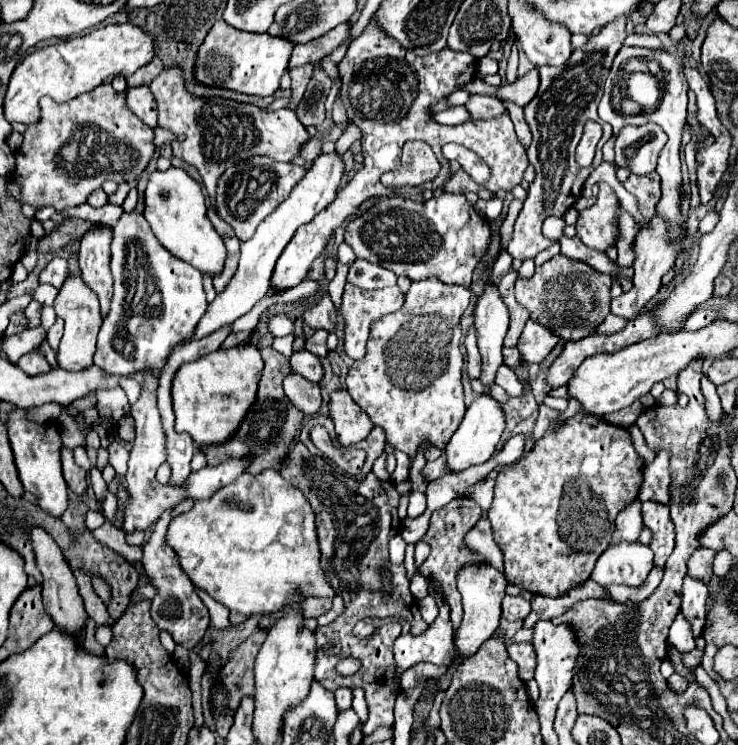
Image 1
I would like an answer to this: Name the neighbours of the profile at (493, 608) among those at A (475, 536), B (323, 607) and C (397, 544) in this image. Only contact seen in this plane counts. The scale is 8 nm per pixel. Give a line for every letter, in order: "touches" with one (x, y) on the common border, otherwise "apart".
A: touches (495, 567)
B: apart
C: apart

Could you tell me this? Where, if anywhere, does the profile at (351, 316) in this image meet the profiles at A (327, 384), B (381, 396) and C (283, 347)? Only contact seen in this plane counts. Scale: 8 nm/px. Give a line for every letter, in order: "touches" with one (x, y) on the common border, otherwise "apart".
A: apart
B: touches (373, 321)
C: apart

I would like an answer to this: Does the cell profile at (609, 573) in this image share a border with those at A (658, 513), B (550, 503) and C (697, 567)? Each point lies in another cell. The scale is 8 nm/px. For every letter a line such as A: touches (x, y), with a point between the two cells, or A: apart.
A: touches (653, 554)
B: touches (599, 557)
C: apart

